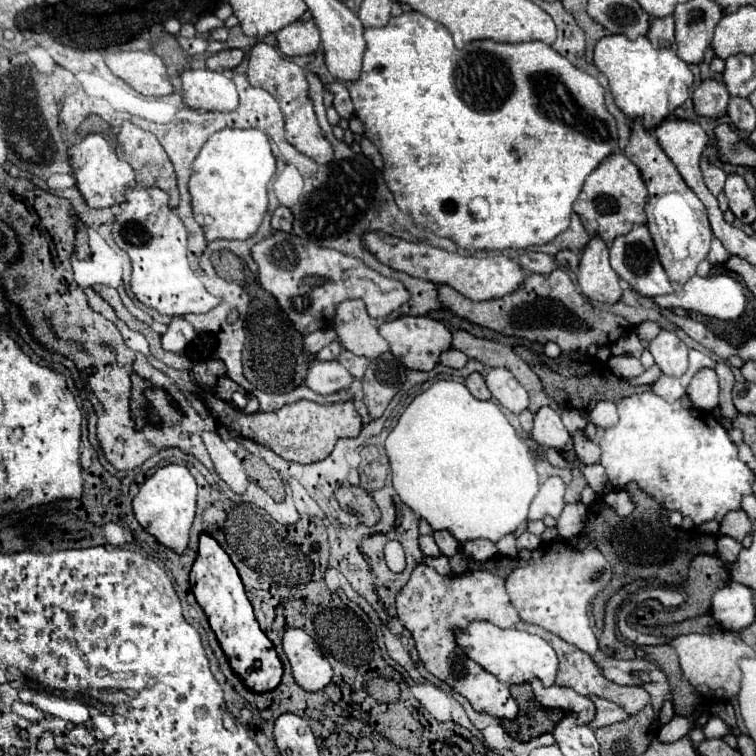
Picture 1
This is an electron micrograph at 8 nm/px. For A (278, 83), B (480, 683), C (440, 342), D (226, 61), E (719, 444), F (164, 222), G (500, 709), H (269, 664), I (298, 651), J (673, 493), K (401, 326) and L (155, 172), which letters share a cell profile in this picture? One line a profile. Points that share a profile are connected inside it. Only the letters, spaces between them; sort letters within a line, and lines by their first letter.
A
B G
C K
D
E J
F
H
I
L

